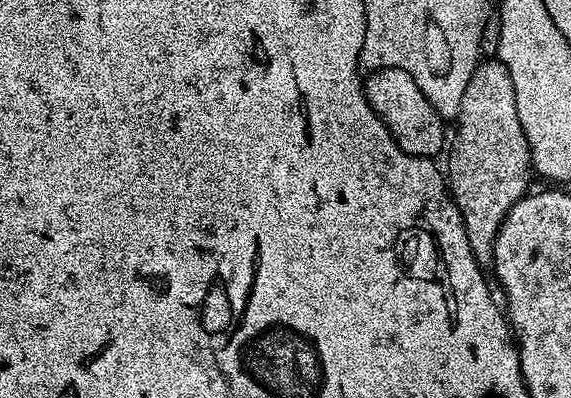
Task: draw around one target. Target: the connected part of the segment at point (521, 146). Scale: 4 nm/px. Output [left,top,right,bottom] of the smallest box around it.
[447,58,533,266]

